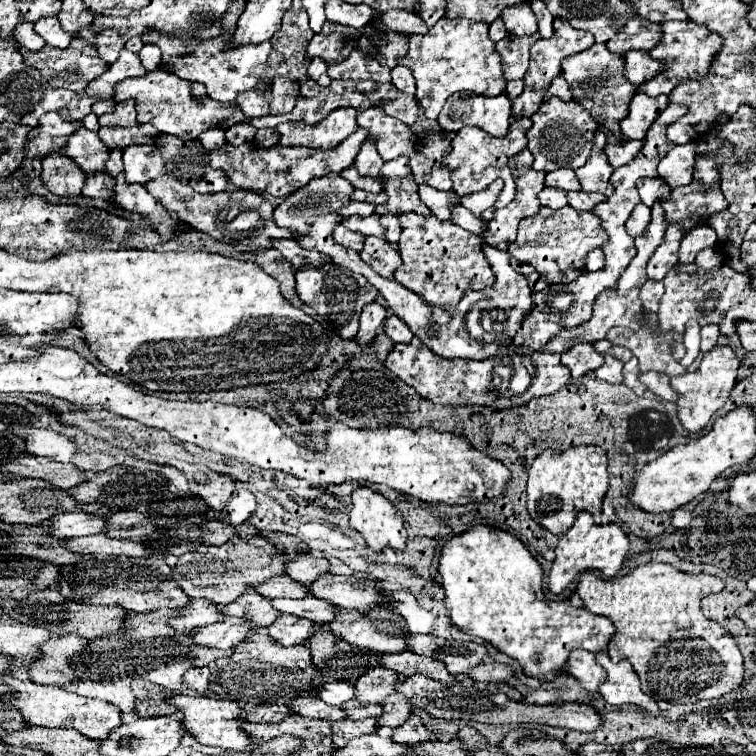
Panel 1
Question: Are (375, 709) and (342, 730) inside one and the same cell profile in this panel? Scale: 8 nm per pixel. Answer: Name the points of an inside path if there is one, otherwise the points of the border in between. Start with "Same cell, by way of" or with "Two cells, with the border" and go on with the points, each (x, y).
Two cells, with the border (345, 719), (349, 719), (352, 721), (364, 720), (365, 718), (377, 719)

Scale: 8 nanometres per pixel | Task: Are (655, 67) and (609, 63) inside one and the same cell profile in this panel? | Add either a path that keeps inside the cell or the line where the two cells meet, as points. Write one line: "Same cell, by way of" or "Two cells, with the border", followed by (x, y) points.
Two cells, with the border (625, 55), (625, 67), (623, 68), (625, 78), (627, 78), (629, 82), (632, 82), (633, 84), (635, 84), (635, 86), (638, 87)

